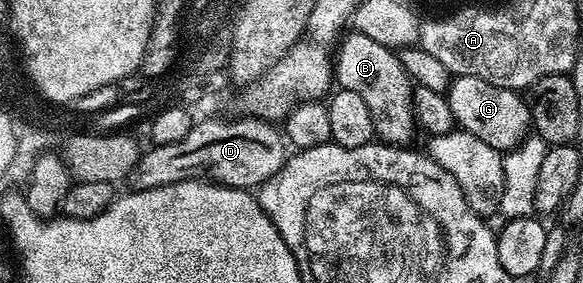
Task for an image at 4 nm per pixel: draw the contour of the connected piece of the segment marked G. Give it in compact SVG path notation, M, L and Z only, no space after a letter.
M455 77L447 86L447 103L455 116L455 124L460 130L473 135L500 151L518 148L531 129L531 116L526 100L516 90L497 87L476 77Z

